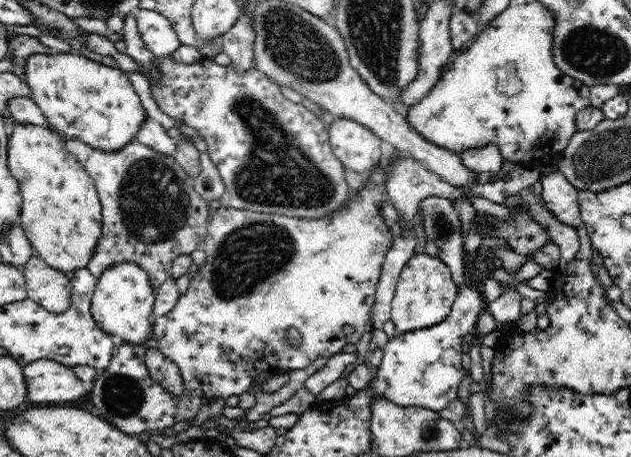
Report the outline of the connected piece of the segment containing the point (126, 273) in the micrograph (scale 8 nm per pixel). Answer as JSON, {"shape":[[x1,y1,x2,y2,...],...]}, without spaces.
{"shape":[[119,263,105,271,97,279,91,300,91,316,95,326,107,336,119,336,123,343,139,346,147,342,154,332,155,292,147,278,147,271,135,263]]}

